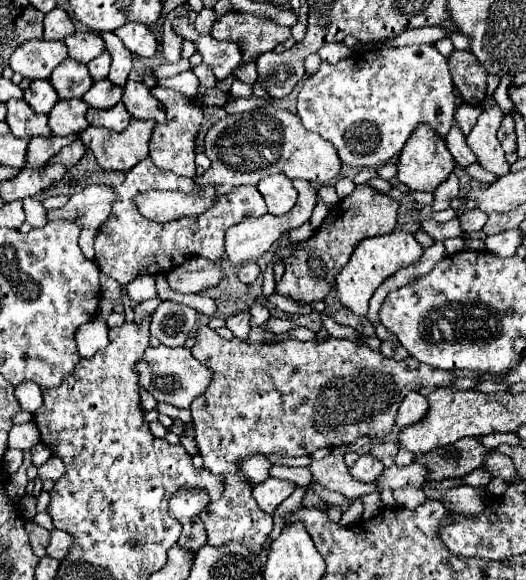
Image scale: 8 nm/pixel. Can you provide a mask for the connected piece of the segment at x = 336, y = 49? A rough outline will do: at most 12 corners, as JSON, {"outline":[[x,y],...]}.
{"outline":[[328,43],[318,51],[322,61],[338,63],[350,57],[344,43]]}

